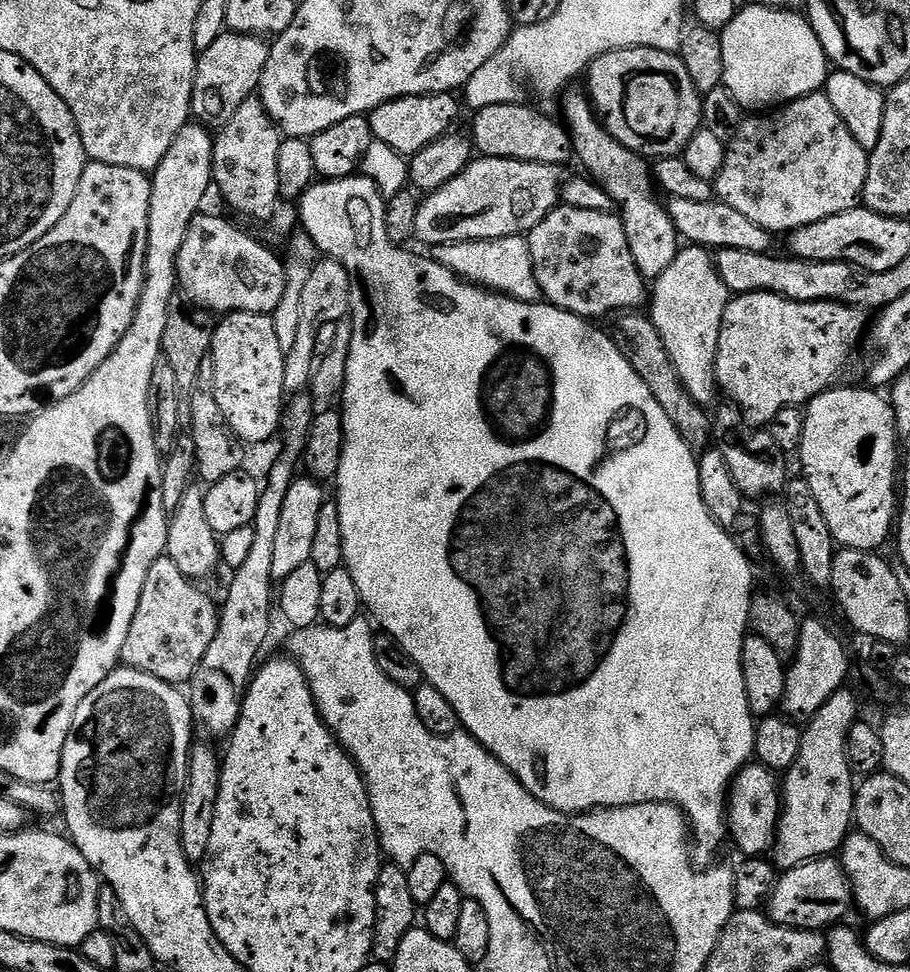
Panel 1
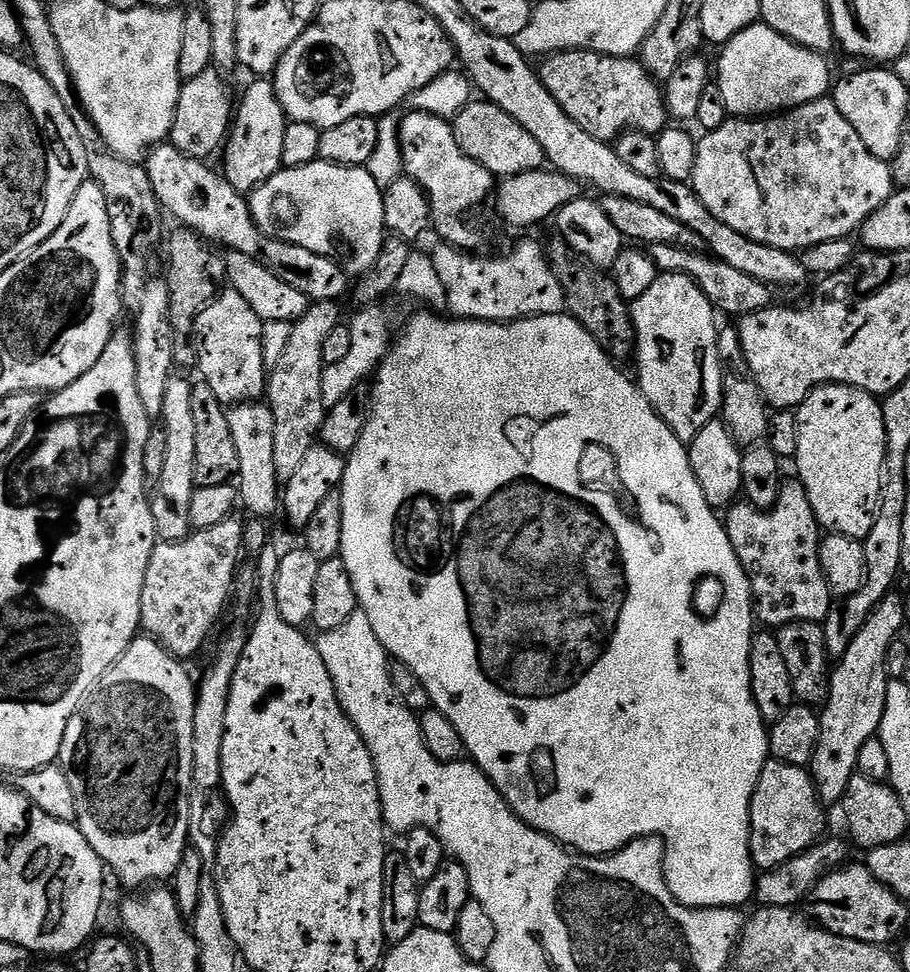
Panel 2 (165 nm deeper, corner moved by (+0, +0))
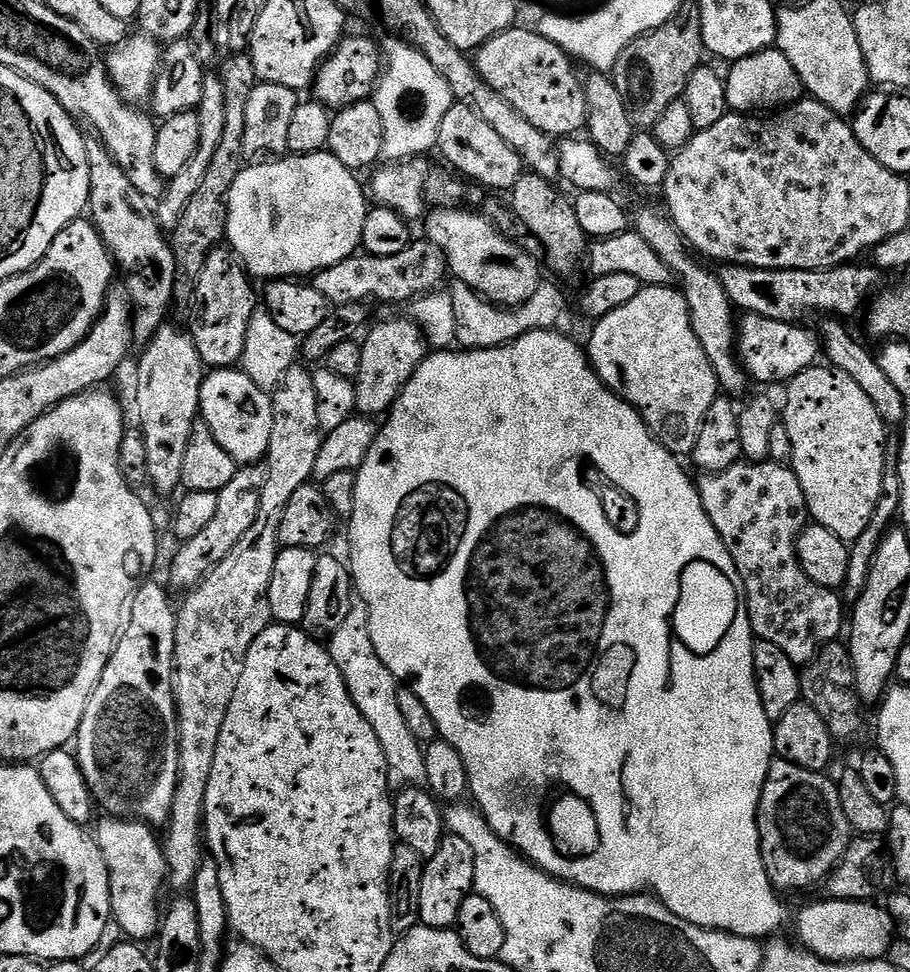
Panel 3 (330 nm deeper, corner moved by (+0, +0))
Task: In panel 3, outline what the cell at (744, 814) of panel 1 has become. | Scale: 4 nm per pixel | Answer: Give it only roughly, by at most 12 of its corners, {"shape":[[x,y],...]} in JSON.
{"shape":[[773,759],[756,821],[777,890],[823,885],[854,839],[837,781]]}

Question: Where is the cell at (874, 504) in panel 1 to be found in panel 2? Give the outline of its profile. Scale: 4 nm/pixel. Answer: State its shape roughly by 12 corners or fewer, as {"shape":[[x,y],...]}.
{"shape":[[851,384],[795,409],[795,475],[821,529],[880,510],[881,401]]}

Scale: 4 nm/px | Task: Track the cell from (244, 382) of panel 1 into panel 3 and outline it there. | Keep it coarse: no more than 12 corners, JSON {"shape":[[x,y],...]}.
{"shape":[[215,248],[195,277],[190,335],[205,369],[240,364],[258,292]]}

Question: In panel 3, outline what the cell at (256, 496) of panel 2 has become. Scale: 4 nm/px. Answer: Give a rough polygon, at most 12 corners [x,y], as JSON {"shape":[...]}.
{"shape":[[243,370],[204,378],[200,416],[237,465],[261,463],[272,397]]}

